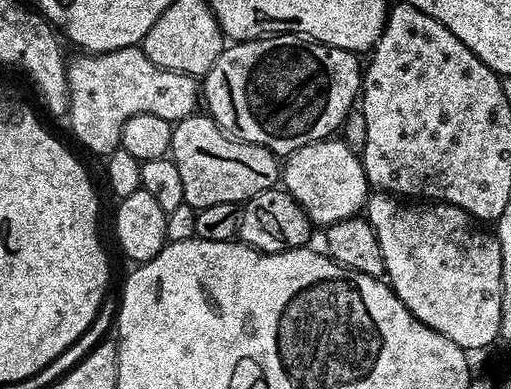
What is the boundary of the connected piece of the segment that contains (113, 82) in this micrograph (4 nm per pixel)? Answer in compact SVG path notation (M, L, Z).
M140 45L119 48L115 52L103 52L102 54L76 55L78 58L68 59L65 71L69 77L69 113L67 121L73 125L73 134L93 154L108 156L111 151L118 149L121 144L123 124L131 120L131 116L150 114L151 116L163 116L163 120L171 123L182 122L190 118L199 110L199 82L194 75L175 72L167 68L159 68L147 60L147 56Z

